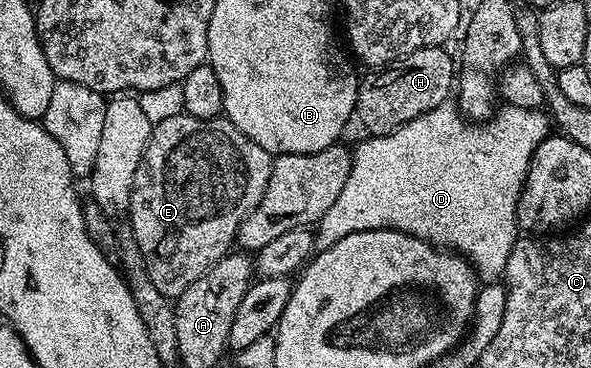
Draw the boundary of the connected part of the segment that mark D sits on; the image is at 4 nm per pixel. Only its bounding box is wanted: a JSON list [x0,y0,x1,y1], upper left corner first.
[313,106,550,282]

